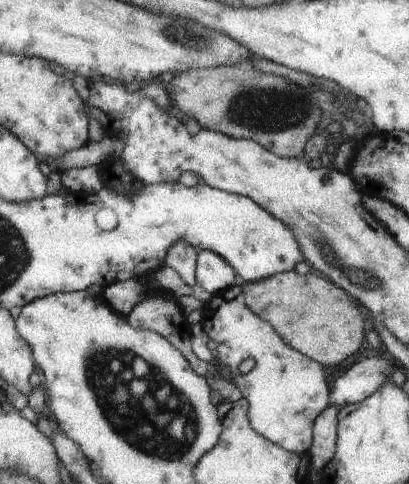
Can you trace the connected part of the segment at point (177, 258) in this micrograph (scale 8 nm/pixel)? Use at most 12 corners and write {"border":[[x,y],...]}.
{"border":[[185,241],[166,252],[165,266],[185,286],[195,282],[197,252]]}

